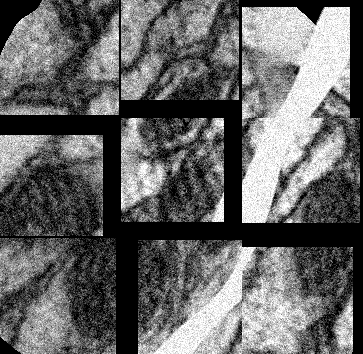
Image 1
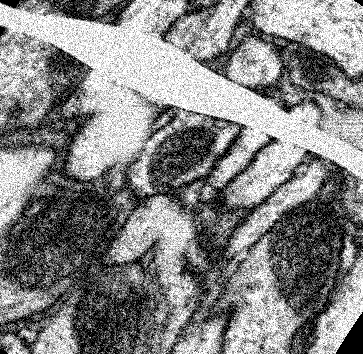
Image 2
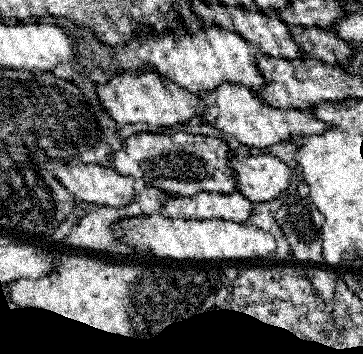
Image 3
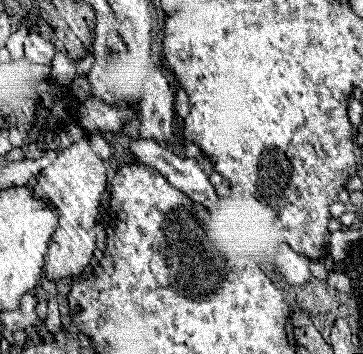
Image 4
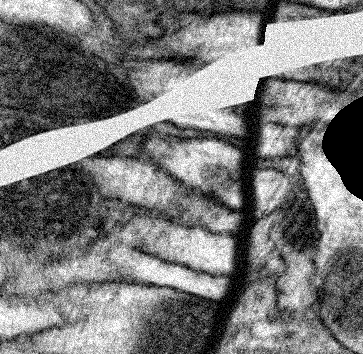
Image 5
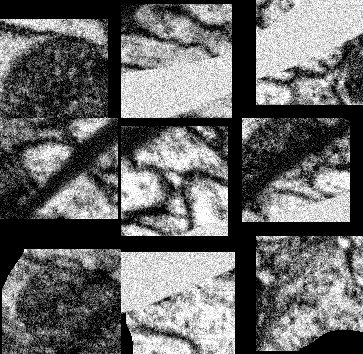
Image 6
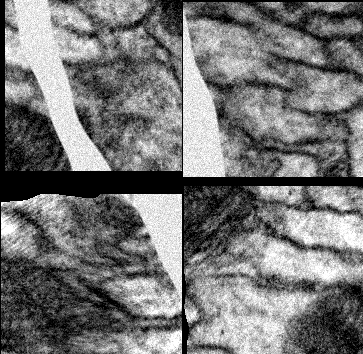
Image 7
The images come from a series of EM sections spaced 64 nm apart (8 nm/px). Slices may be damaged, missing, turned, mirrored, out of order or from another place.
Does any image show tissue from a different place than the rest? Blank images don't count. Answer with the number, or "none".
4

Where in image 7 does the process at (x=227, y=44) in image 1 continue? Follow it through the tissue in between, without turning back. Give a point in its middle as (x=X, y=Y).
(x=121, y=4)

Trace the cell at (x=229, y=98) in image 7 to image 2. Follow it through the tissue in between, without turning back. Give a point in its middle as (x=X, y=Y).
(x=204, y=35)

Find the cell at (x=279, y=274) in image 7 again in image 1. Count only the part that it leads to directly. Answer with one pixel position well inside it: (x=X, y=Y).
(x=331, y=146)

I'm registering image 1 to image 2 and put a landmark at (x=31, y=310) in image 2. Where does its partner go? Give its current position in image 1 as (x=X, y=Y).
(x=15, y=290)

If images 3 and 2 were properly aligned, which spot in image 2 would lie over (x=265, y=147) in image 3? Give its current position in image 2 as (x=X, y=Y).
(x=226, y=51)

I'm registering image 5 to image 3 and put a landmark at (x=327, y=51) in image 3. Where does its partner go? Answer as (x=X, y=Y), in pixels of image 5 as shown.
(x=357, y=78)

